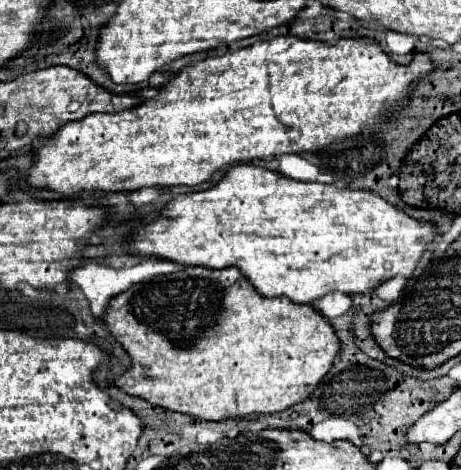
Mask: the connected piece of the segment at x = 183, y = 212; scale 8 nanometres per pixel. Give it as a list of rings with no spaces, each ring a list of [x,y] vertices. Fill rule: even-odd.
[[[236,165],[218,185],[170,201],[154,223],[142,227],[134,235],[130,251],[212,269],[234,265],[264,297],[288,297],[290,301],[304,305],[314,303],[332,291],[350,295],[372,293],[380,283],[396,275],[410,277],[412,269],[436,237],[436,223],[406,215],[374,191],[304,183],[264,167]]]

